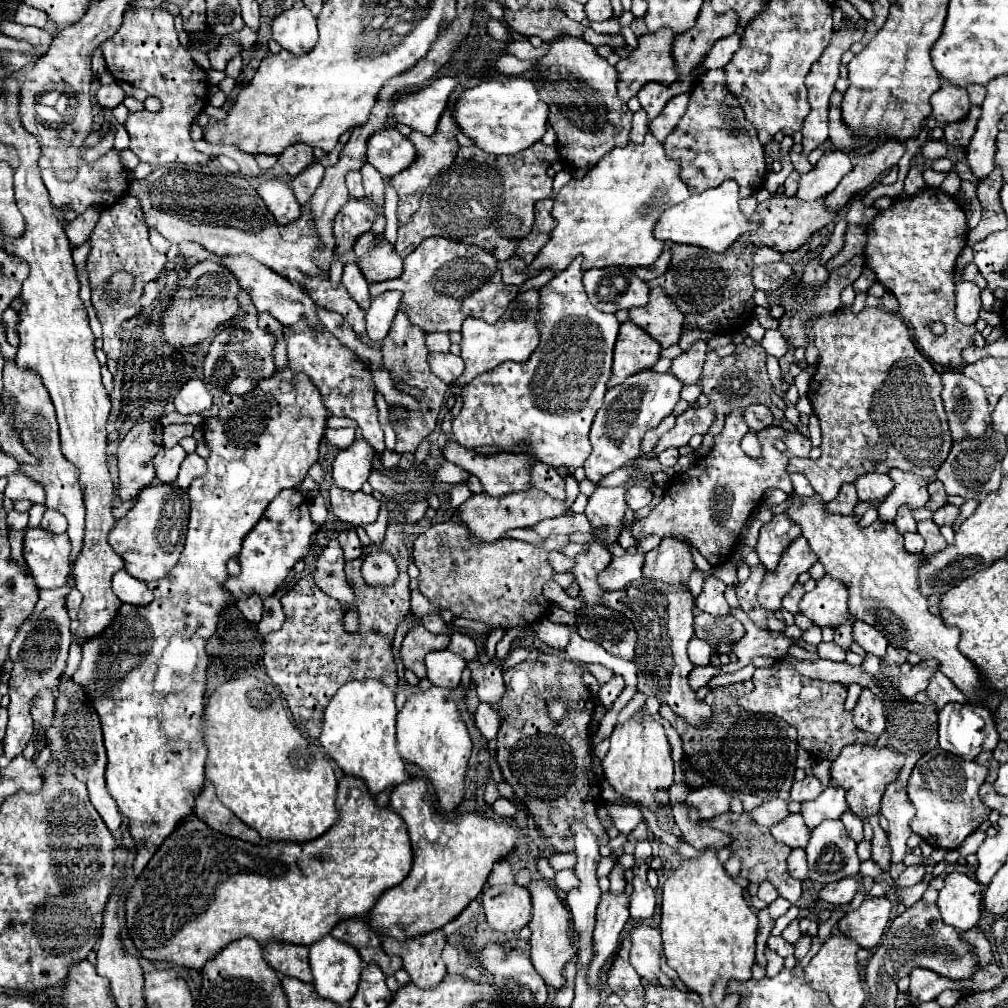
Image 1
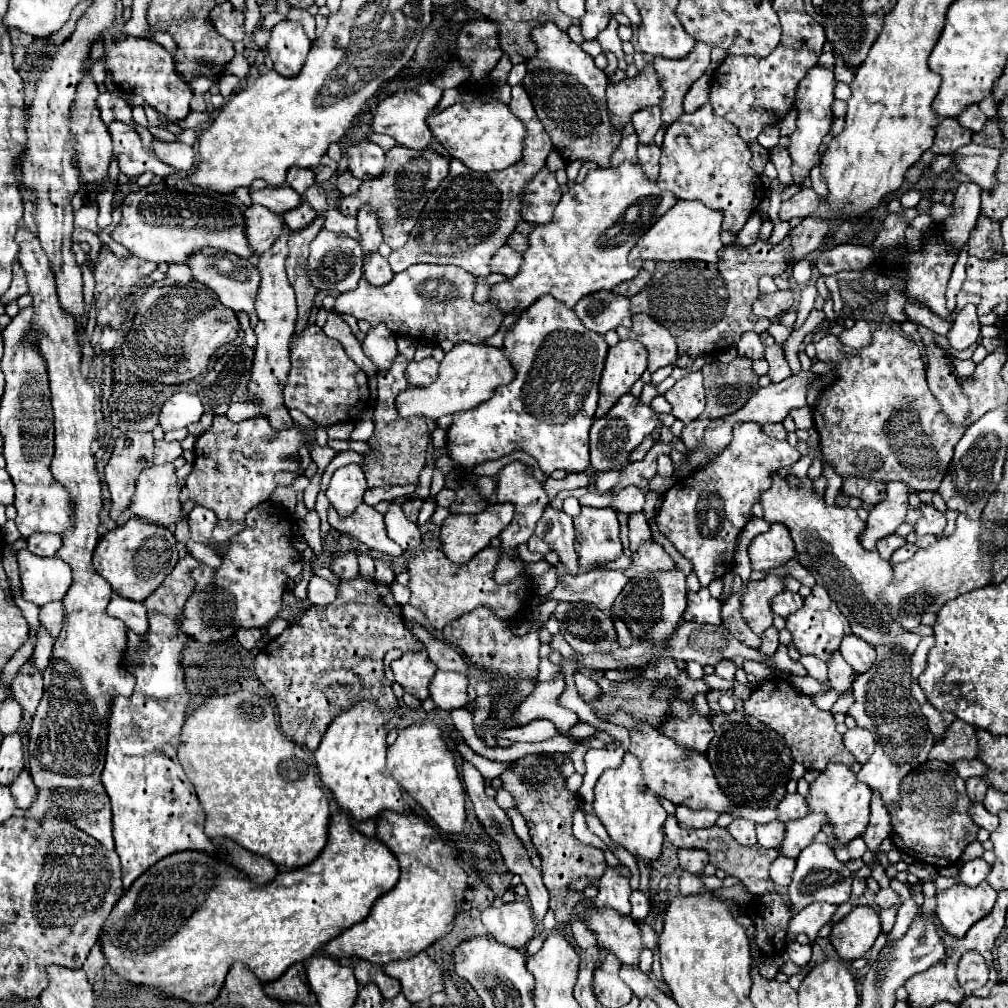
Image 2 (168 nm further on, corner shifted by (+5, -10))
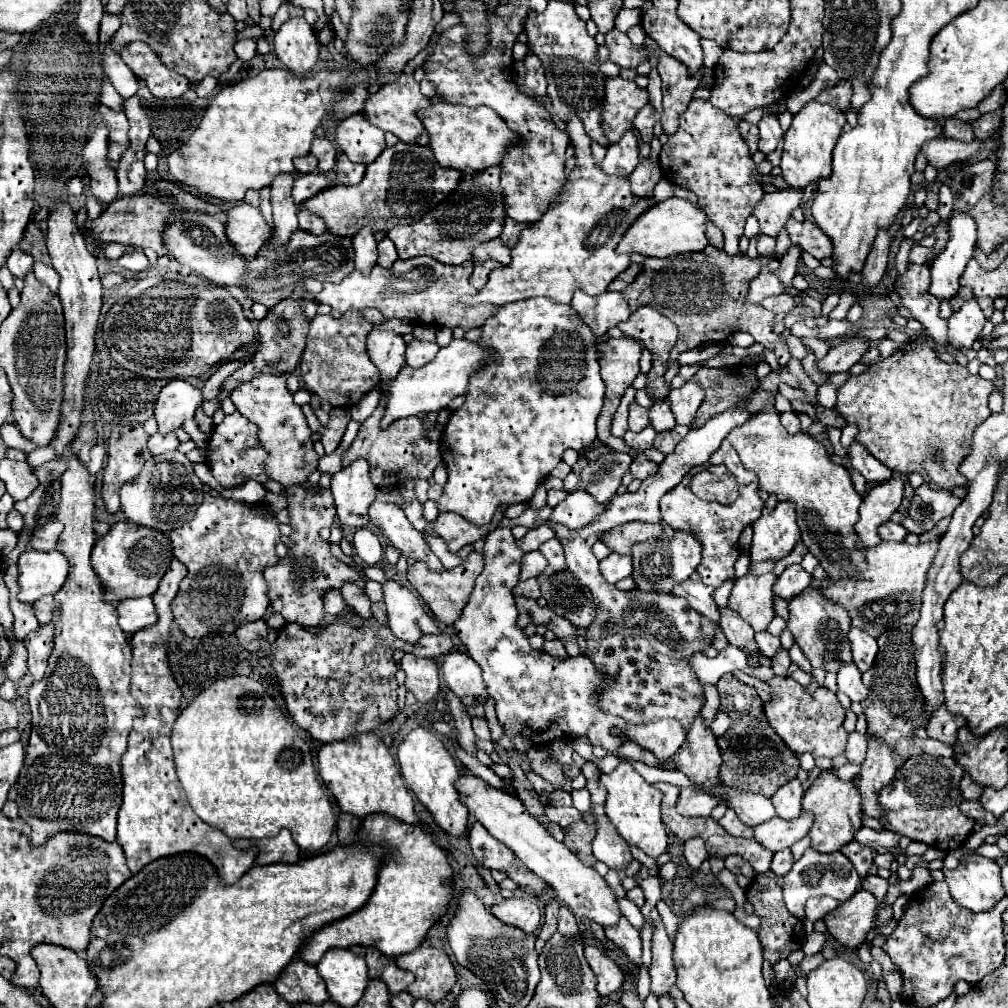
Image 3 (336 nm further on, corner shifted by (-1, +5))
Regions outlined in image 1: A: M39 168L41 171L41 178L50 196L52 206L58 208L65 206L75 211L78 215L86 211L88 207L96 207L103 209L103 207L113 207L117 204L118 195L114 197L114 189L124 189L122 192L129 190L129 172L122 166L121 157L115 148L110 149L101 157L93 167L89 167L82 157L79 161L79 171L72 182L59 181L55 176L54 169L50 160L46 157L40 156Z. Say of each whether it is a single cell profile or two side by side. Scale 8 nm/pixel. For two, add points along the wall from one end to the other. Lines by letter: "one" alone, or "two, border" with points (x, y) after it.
A: one

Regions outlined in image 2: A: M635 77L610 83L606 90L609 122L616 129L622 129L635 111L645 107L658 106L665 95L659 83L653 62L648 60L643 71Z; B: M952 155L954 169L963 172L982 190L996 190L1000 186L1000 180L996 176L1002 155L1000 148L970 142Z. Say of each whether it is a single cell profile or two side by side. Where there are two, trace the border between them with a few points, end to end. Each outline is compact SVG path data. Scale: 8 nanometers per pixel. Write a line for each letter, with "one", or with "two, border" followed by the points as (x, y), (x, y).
A: one
B: one

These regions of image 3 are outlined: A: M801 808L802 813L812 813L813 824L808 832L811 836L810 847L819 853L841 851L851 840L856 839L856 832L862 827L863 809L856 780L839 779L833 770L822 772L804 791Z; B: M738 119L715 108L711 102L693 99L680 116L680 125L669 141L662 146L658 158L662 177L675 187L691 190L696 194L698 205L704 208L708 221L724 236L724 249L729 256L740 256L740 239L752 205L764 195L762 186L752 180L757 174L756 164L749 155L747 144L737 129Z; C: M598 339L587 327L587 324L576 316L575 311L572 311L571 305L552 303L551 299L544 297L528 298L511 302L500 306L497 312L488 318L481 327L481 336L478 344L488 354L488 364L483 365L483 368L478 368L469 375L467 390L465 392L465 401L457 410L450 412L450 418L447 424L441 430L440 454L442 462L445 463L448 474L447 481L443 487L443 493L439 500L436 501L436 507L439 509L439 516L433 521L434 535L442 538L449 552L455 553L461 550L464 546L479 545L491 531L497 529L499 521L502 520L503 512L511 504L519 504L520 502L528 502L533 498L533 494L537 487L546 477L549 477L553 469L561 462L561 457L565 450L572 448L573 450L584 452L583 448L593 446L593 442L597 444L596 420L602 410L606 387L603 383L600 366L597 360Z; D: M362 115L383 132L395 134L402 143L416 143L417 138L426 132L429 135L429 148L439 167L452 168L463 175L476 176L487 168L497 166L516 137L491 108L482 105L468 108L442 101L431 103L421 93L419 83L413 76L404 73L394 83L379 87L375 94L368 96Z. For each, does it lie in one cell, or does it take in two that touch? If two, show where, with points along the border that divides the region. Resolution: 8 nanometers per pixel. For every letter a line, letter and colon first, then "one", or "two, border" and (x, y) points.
A: one
B: one
C: two, border (504, 509), (500, 507), (487, 523), (480, 525), (470, 523), (452, 511), (440, 513)
D: two, border (431, 104), (420, 108), (415, 113), (424, 131)

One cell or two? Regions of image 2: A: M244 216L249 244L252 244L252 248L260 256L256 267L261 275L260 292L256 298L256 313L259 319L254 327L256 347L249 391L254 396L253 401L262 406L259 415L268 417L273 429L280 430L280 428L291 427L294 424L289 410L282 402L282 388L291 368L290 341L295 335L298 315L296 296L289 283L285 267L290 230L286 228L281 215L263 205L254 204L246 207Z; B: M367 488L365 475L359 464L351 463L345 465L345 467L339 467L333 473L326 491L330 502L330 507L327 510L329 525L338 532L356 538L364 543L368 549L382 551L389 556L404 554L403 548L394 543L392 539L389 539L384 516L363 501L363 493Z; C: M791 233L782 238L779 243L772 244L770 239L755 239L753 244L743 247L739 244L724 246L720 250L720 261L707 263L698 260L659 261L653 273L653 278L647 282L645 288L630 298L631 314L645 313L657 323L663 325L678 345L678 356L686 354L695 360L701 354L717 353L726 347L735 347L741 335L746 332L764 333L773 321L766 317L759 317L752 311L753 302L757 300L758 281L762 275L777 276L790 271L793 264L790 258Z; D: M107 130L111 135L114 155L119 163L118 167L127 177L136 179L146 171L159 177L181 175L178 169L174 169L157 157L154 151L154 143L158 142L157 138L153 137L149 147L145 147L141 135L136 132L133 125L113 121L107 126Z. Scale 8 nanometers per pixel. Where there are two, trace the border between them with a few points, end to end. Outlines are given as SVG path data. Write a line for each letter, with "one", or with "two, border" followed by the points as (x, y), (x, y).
A: two, border (286, 228), (274, 243), (260, 256)
B: two, border (363, 502), (346, 515), (340, 514), (330, 506)
C: one
D: one

